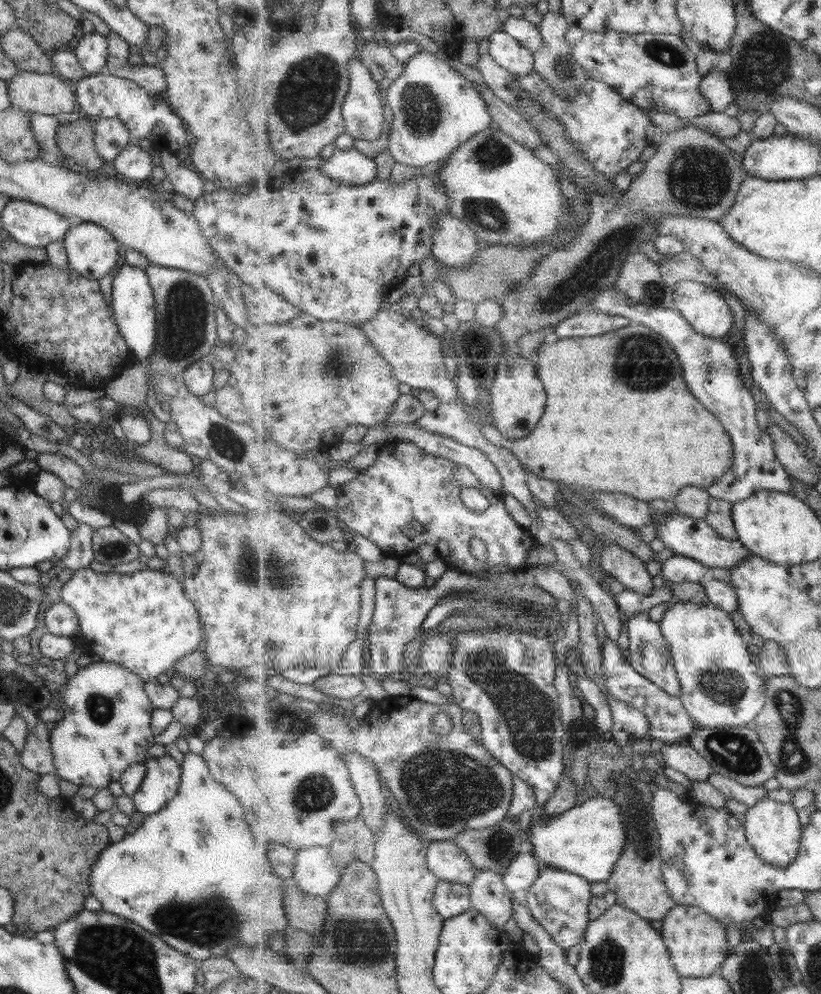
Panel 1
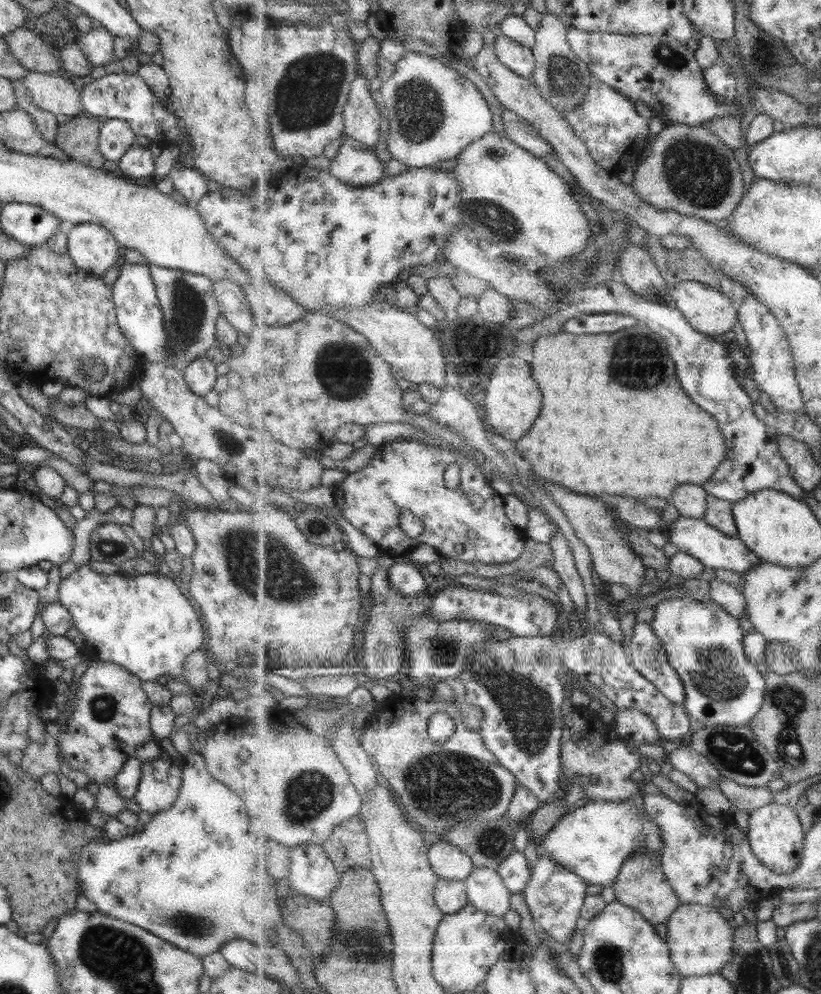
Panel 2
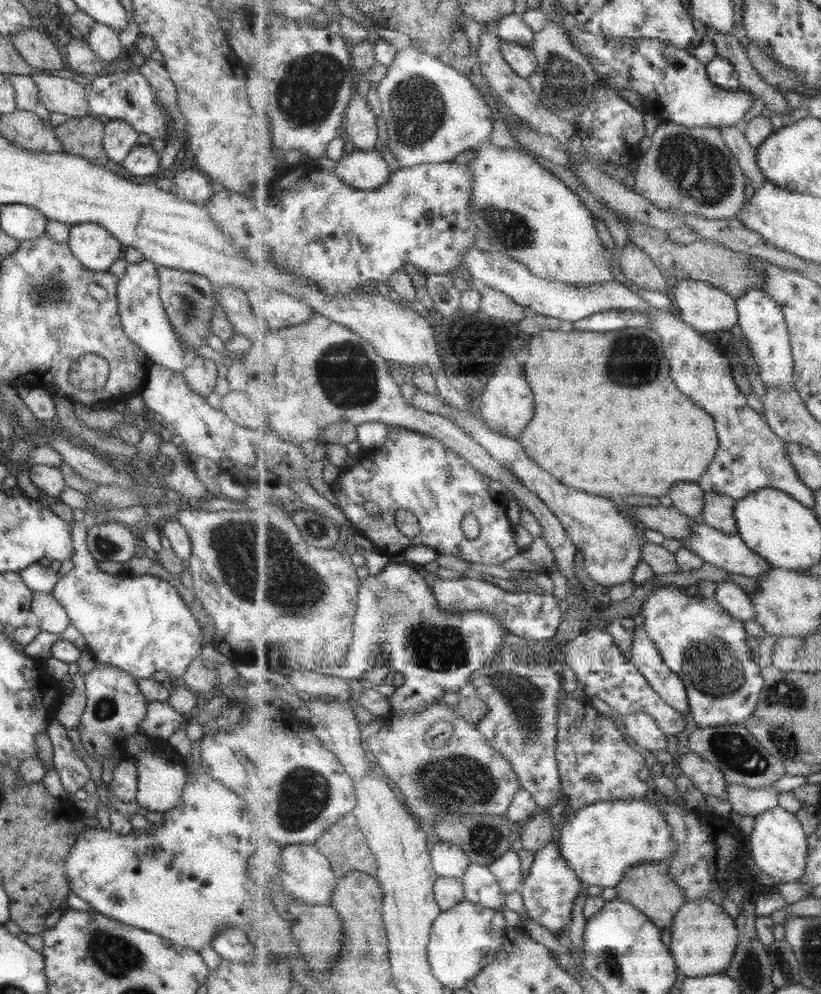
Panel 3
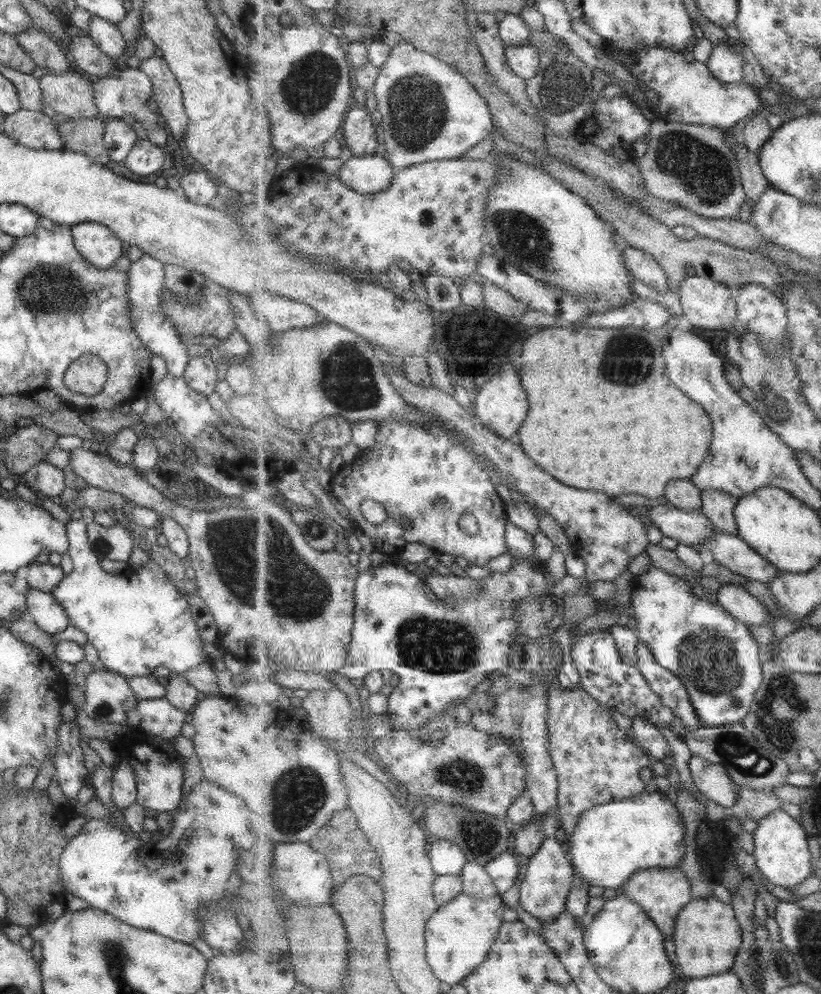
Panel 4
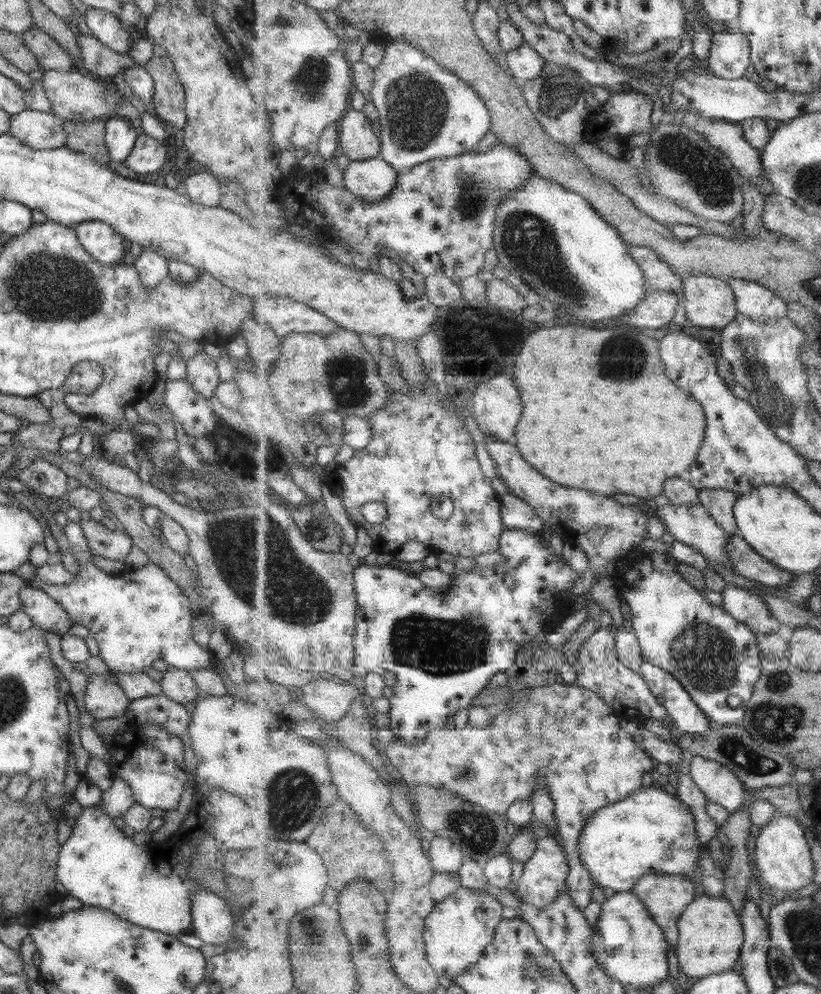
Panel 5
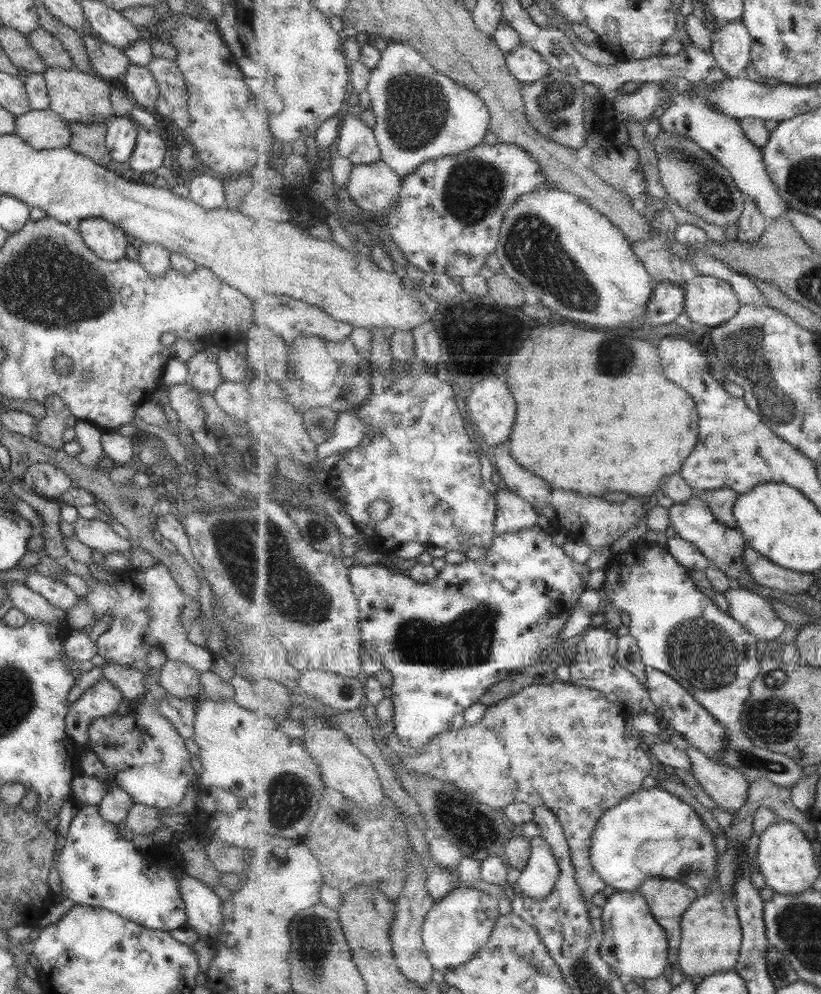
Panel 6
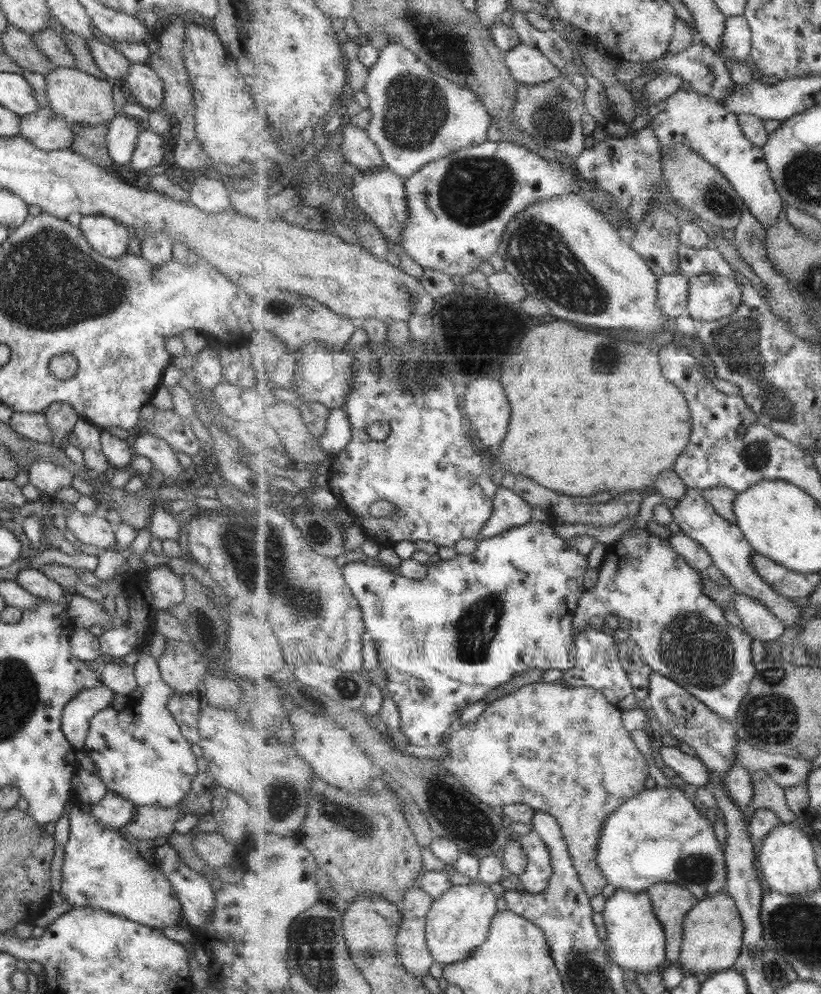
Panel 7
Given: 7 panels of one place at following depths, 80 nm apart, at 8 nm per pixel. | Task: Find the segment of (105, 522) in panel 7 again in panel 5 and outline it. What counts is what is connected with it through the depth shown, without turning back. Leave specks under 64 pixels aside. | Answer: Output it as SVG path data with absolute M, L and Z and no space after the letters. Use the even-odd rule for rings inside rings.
M92 519L79 520L79 527L92 555L117 561L127 556L133 545L124 532L107 530Z

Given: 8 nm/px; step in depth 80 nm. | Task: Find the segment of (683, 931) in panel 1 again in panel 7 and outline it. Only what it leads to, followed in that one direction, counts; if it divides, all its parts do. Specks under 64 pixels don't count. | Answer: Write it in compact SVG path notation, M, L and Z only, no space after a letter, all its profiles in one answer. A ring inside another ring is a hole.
M724 891L700 900L686 916L683 946L678 964L686 973L703 973L708 976L733 969L742 954L743 936L742 914L731 895Z

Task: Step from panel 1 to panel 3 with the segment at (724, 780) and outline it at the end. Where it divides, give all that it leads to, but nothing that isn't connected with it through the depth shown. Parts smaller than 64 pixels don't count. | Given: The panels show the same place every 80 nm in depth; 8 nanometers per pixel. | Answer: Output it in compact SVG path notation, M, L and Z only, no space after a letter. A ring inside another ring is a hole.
M728 783L728 800L732 810L741 816L763 814L779 806L779 791L773 787L749 788L749 786Z

